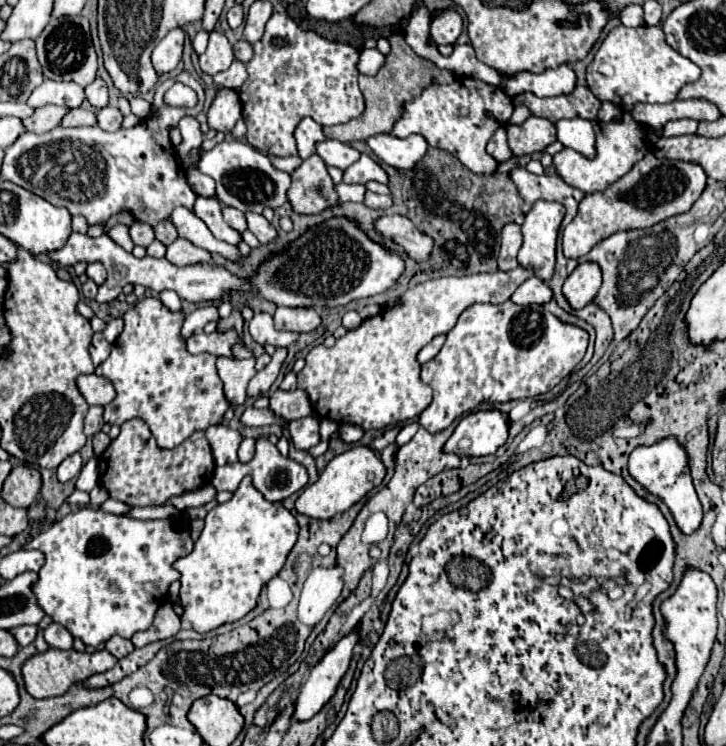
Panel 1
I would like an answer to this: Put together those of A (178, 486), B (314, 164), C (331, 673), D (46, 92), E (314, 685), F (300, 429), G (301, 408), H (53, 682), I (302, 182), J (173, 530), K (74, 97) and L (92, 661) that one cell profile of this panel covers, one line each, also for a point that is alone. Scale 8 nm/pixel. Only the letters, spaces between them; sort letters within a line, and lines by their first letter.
A
B I
C E
D K
F
G
H L
J

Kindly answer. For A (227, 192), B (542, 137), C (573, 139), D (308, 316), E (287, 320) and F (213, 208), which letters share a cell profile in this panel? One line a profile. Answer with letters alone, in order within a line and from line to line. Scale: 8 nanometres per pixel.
A
B
C
D E
F

